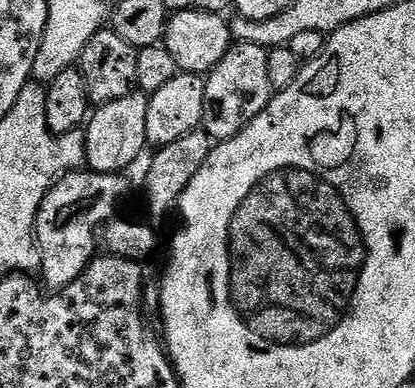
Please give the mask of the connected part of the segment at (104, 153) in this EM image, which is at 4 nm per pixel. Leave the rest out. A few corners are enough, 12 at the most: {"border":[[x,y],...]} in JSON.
{"border":[[149,97],[99,105],[84,127],[86,166],[121,174],[147,149]]}

